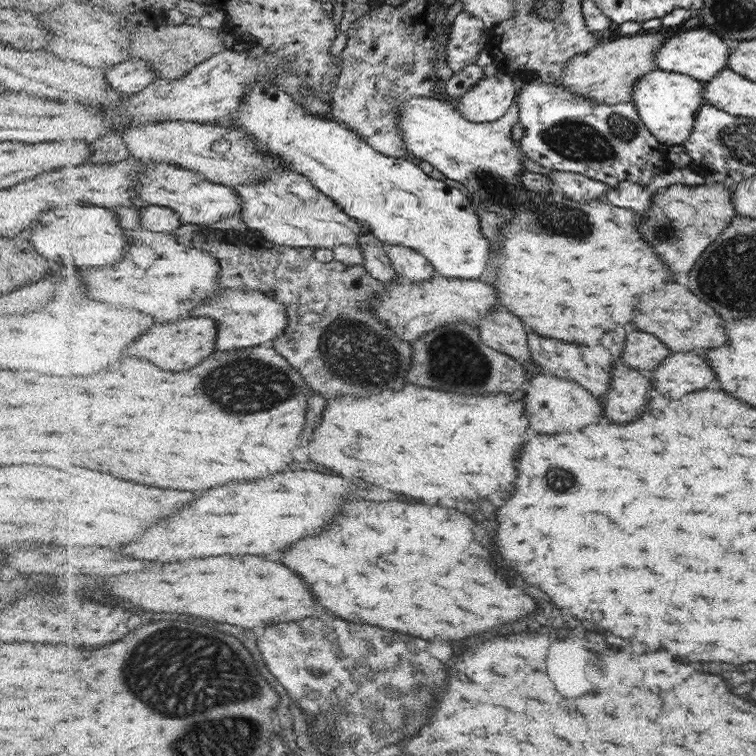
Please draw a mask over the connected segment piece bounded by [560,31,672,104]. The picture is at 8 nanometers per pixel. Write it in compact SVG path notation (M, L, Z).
M654 31L641 35L612 35L605 38L601 46L576 55L565 64L567 68L562 70L560 86L574 94L590 98L592 102L632 102L636 81L659 68L659 64L656 63L656 52L659 52L660 45L664 45L668 37L672 35Z

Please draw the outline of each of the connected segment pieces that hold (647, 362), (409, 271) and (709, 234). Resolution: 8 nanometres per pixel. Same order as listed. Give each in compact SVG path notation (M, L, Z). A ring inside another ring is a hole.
M630 332L621 362L633 369L654 370L666 358L668 348L658 338L644 332Z
M386 245L386 248L390 264L400 277L411 281L424 281L437 274L427 258L415 250L396 245Z
M713 181L702 186L672 184L660 188L652 195L650 205L649 210L640 213L643 219L640 221L640 234L644 234L644 238L648 238L648 246L652 246L656 254L672 266L674 274L688 272L700 254L720 237L724 229L730 227L738 215L730 189Z

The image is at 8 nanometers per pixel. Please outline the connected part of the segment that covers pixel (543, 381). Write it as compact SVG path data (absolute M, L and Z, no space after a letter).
M540 373L530 378L526 388L524 406L528 406L528 416L532 418L532 430L544 432L544 434L556 434L556 432L572 432L582 430L590 424L596 424L602 416L602 402L589 390L568 379L561 379L550 373Z

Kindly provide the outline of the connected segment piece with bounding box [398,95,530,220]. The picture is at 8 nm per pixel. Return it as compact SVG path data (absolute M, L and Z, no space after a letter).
M414 95L404 109L398 110L404 143L412 159L424 159L436 170L468 189L468 198L474 208L496 212L498 220L512 216L510 210L527 202L530 191L522 184L523 158L526 156L520 141L513 137L513 128L519 122L518 104L512 104L506 116L498 121L477 123L464 118L452 105L431 96Z

